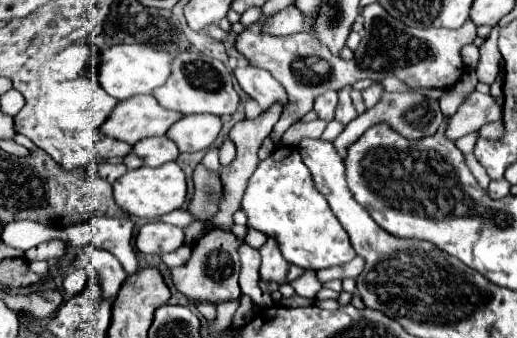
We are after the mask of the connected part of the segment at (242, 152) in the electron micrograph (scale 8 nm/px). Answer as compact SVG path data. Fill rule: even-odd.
M273 105L273 107L271 107L267 113L263 113L261 117L257 117L257 119L253 119L253 121L245 119L245 121L241 121L241 123L235 123L235 127L231 129L229 139L235 143L237 155L235 155L233 163L219 167L219 179L221 179L221 183L223 183L223 195L221 195L221 199L219 199L219 211L213 215L213 219L209 219L209 225L221 227L221 229L231 229L231 227L235 225L235 223L233 223L233 215L235 215L235 211L239 209L239 203L241 203L241 199L243 199L243 191L245 191L245 187L247 187L249 177L253 175L255 167L259 165L257 151L259 151L261 143L265 141L265 137L271 133L271 129L273 129L273 125L277 123L279 115L281 115L279 105Z

